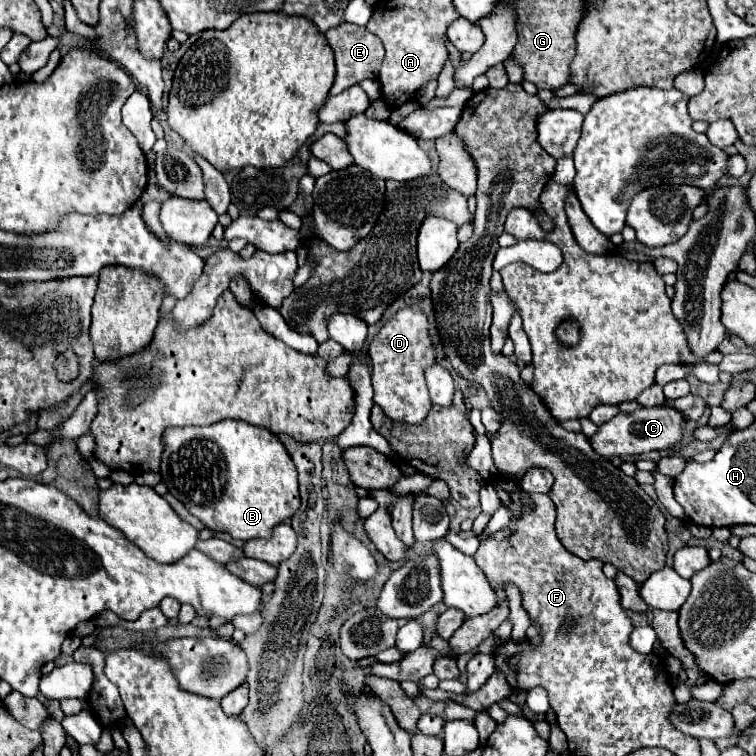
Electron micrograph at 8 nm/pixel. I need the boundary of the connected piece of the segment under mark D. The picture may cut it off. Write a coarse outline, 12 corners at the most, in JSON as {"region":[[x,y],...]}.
{"region":[[399,310],[369,344],[375,404],[391,420],[431,408],[425,314]]}

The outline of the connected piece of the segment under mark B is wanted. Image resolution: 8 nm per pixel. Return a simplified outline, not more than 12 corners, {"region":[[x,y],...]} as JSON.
{"region":[[167,428],[161,480],[215,532],[269,538],[299,508],[279,438]]}

